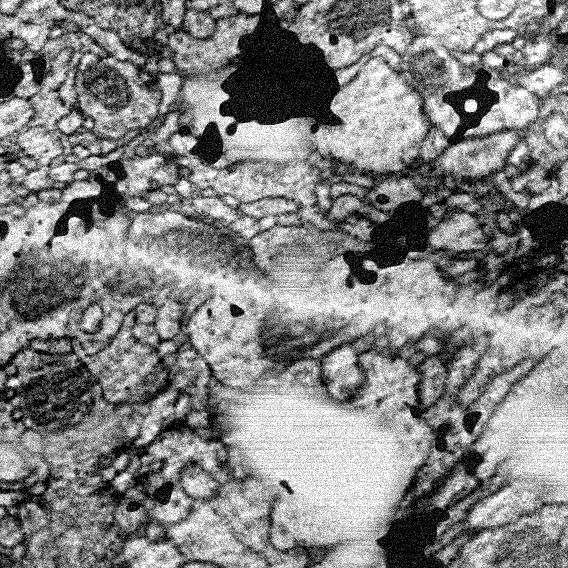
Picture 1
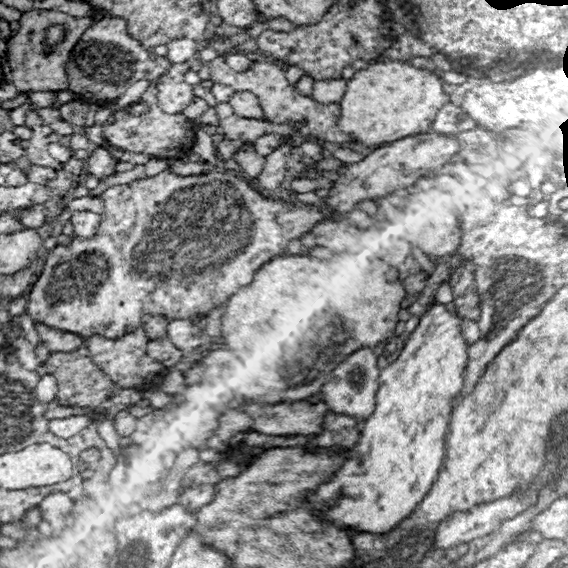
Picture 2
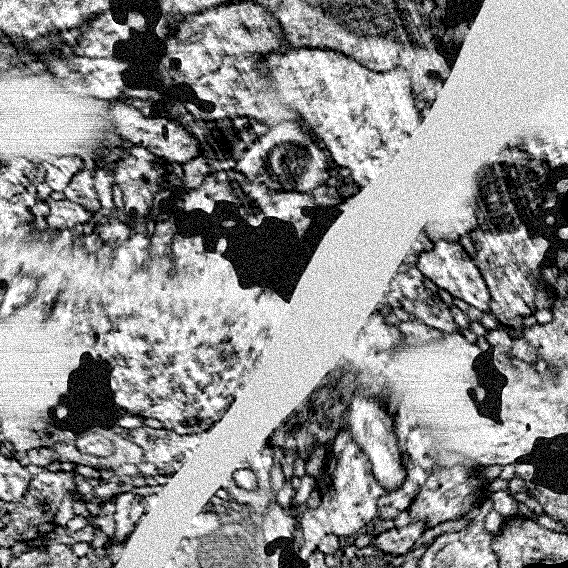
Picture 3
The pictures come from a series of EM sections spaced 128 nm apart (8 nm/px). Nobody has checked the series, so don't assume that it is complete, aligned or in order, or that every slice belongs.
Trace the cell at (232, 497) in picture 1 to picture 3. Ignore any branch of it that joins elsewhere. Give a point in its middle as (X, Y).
(210, 75)

